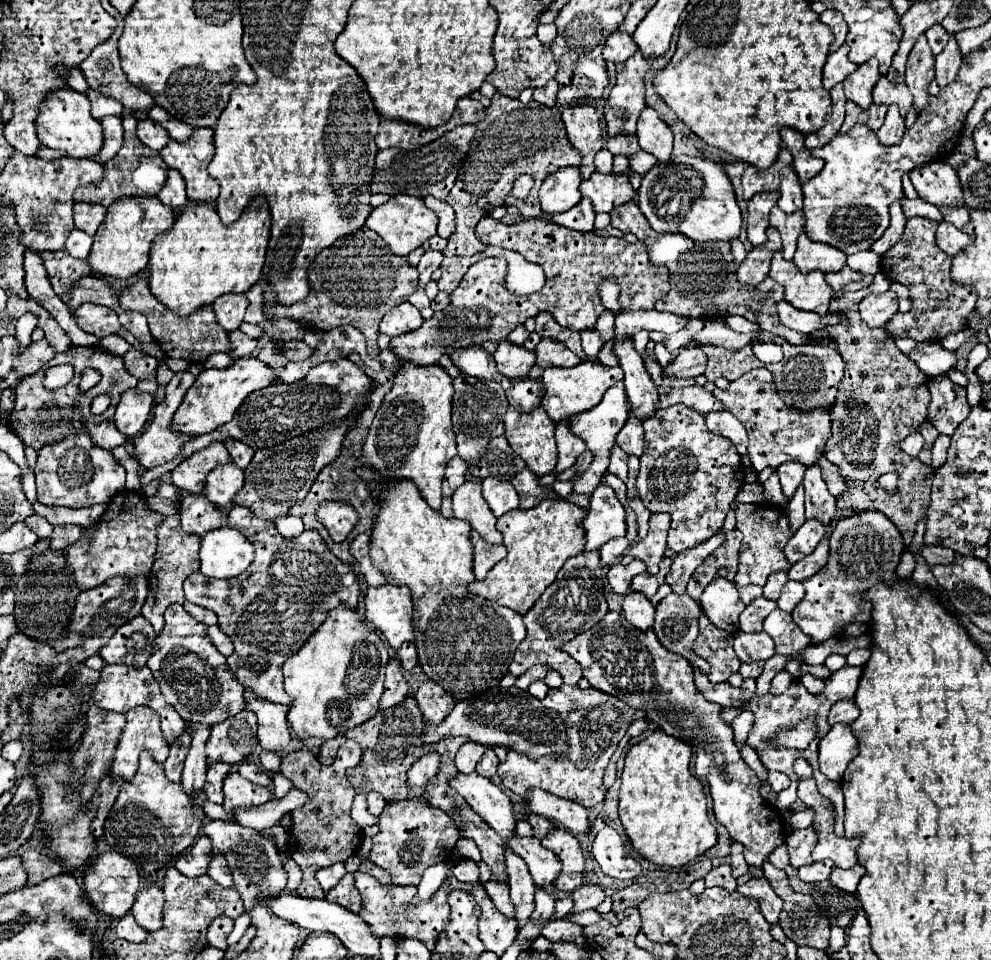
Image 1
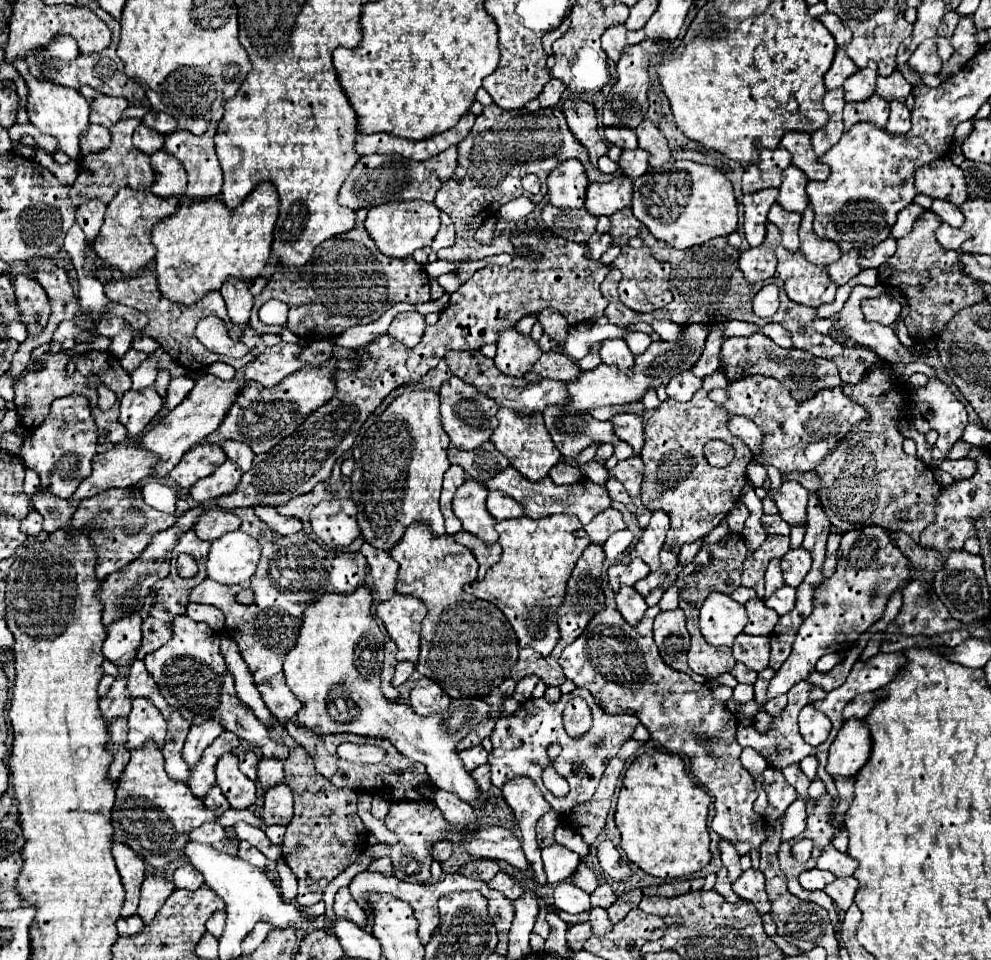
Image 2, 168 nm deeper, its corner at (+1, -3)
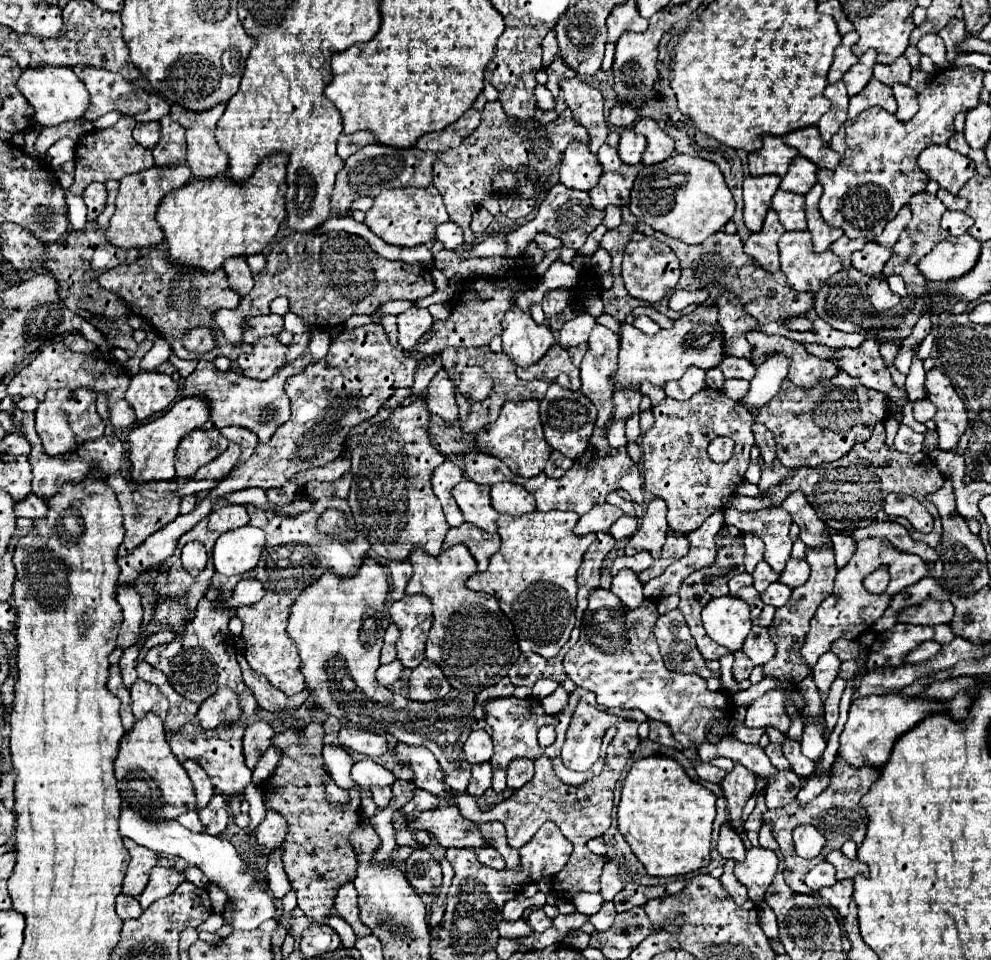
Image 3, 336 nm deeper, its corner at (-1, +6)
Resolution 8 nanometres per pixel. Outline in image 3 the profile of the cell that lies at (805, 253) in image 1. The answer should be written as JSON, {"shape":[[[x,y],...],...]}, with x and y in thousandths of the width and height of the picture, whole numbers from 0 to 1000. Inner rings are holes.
{"shape":[[[823,191],[817,201],[813,203],[813,230],[815,230],[815,241],[819,243],[819,255],[823,264],[831,264],[838,259],[840,251],[848,249],[852,245],[850,239],[842,239],[836,236],[834,230],[829,228],[827,220],[825,220],[825,207],[829,203],[829,193]]]}

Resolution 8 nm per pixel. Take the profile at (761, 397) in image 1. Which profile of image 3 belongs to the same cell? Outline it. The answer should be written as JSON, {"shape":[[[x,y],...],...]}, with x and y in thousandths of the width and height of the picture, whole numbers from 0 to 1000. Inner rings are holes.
{"shape":[[[846,386],[844,393],[836,397],[827,397],[817,405],[807,405],[799,397],[791,395],[787,407],[775,418],[775,422],[769,422],[769,426],[763,426],[761,439],[773,443],[781,455],[783,455],[783,476],[793,486],[823,486],[836,480],[844,480],[852,472],[858,470],[858,466],[866,459],[872,459],[880,453],[880,447],[886,439],[894,439],[894,426],[892,426],[892,409],[876,405],[868,401],[864,393],[858,393],[852,386]]]}

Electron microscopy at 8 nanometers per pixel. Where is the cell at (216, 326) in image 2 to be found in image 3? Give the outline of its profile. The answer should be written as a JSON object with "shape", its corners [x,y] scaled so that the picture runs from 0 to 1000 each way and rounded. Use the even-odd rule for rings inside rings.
{"shape":[[[295,243],[274,257],[268,280],[256,286],[254,303],[242,314],[238,322],[222,322],[214,328],[216,339],[224,349],[236,357],[244,357],[242,334],[246,330],[268,328],[270,316],[287,307],[293,311],[293,324],[303,328],[317,343],[333,343],[349,336],[355,328],[379,326],[387,316],[398,311],[426,311],[440,303],[434,280],[426,274],[394,272],[383,268],[369,249],[349,243]]]}

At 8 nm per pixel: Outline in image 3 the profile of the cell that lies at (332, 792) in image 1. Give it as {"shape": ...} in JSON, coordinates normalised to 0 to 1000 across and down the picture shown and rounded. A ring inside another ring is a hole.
{"shape":[[[325,749],[313,751],[305,761],[297,761],[297,759],[291,761],[289,759],[285,764],[276,766],[274,774],[279,778],[283,778],[287,786],[285,786],[285,793],[279,799],[279,803],[268,811],[266,818],[262,818],[262,822],[270,822],[270,818],[272,818],[272,822],[266,824],[266,834],[272,843],[283,845],[291,855],[291,868],[287,874],[287,905],[289,905],[289,911],[291,911],[295,924],[301,930],[301,945],[315,961],[323,961],[327,955],[331,955],[335,951],[337,926],[349,918],[355,918],[359,911],[359,886],[355,884],[353,868],[357,866],[359,857],[365,853],[363,824],[361,822],[351,822],[351,828],[353,828],[351,836],[339,839],[339,836],[329,834],[327,811],[331,809],[331,805],[329,805],[327,791],[325,791],[325,778],[327,778],[325,768],[327,768]]]}

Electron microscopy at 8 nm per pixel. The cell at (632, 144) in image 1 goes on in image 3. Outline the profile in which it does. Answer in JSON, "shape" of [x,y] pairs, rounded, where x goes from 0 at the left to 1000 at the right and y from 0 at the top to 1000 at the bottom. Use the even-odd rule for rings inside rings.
{"shape":[[[620,109],[620,111],[616,114],[616,122],[614,122],[616,130],[622,132],[624,136],[628,136],[628,134],[638,134],[640,128],[642,128],[642,124],[644,124],[644,118],[642,118],[642,114],[638,114],[636,109]]]}

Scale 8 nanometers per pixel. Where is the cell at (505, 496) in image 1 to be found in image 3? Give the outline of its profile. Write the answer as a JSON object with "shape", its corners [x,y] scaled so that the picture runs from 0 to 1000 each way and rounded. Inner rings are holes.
{"shape":[[[521,503],[498,505],[494,518],[496,518],[496,528],[501,528],[505,534],[527,536],[541,530],[537,514],[533,514],[529,507]]]}

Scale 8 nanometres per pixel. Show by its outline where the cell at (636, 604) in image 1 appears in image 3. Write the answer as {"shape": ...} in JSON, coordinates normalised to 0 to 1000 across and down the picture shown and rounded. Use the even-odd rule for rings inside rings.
{"shape":[[[626,595],[620,603],[618,603],[618,618],[622,618],[626,622],[626,626],[634,632],[634,634],[644,634],[646,628],[650,626],[650,618],[648,618],[648,607],[644,605],[644,599],[640,595]]]}

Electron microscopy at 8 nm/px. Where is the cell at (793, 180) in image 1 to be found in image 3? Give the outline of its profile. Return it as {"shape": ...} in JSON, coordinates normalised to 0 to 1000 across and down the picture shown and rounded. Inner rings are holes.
{"shape":[[[805,161],[799,168],[799,172],[795,174],[795,180],[789,184],[787,197],[797,199],[797,201],[813,203],[823,191],[823,178],[825,178],[825,174],[819,168]]]}

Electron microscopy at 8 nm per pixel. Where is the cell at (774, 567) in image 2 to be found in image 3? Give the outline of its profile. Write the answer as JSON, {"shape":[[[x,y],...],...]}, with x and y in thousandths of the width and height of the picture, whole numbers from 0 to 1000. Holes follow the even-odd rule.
{"shape":[[[791,530],[781,532],[731,532],[731,541],[737,547],[743,547],[749,555],[763,555],[771,568],[771,584],[787,599],[793,584],[797,582],[799,561],[795,557],[799,541]]]}

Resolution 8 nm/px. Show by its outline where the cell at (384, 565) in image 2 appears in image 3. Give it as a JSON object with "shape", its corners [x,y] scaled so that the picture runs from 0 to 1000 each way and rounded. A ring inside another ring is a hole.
{"shape":[[[390,584],[390,593],[394,597],[394,607],[396,607],[396,626],[402,626],[408,622],[408,611],[410,605],[416,601],[416,589],[412,584]]]}

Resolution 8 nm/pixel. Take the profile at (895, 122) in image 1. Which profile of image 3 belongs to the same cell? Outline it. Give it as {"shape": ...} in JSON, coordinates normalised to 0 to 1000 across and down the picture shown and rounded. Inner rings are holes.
{"shape":[[[902,89],[902,101],[906,105],[906,116],[904,116],[904,122],[908,126],[918,126],[924,116],[926,116],[926,105],[924,105],[924,97],[914,91],[914,89]]]}

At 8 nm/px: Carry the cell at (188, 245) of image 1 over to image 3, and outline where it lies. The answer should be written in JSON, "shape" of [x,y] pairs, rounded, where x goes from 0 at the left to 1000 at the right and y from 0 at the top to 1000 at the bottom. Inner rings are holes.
{"shape":[[[274,159],[264,166],[256,182],[246,191],[236,191],[228,184],[198,186],[170,201],[157,222],[170,255],[170,272],[214,284],[228,270],[264,264],[289,226],[289,170],[287,159]]]}

